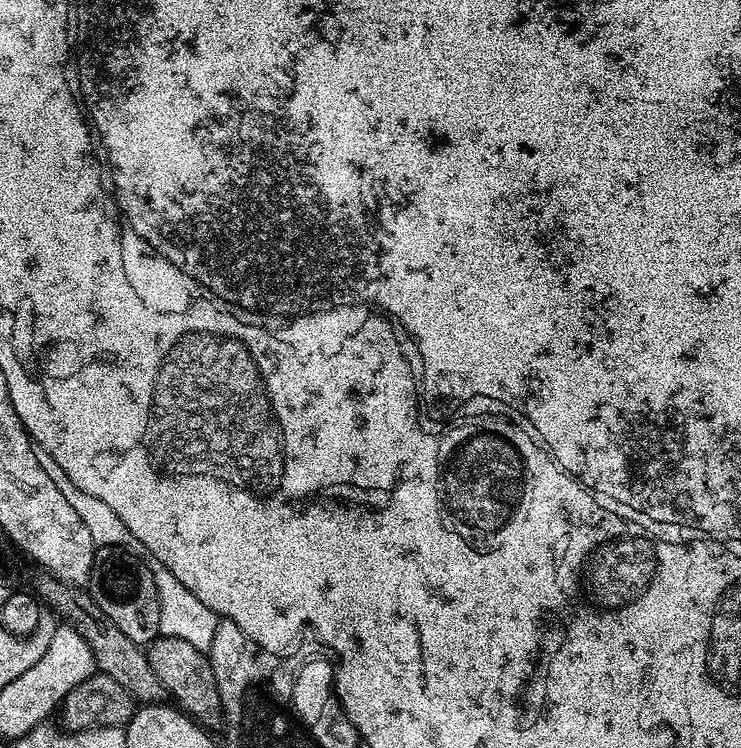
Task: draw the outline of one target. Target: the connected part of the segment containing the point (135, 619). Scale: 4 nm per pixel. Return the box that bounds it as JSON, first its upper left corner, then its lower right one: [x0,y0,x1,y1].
[86,547,160,646]

